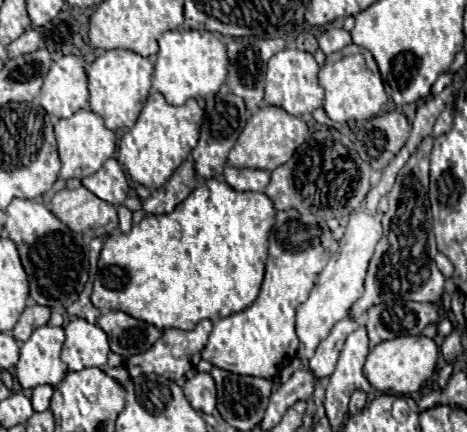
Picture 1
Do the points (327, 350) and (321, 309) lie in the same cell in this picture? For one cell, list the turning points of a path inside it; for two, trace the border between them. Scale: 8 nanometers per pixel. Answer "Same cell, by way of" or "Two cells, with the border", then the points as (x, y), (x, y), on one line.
Two cells, with the border (307, 366), (308, 361), (314, 356), (318, 345), (330, 334), (332, 327), (338, 321), (349, 316)

